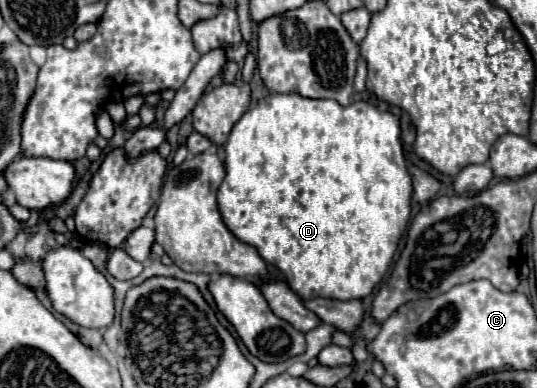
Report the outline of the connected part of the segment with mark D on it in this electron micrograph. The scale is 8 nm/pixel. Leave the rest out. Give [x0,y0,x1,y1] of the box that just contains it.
[218,94,412,300]

